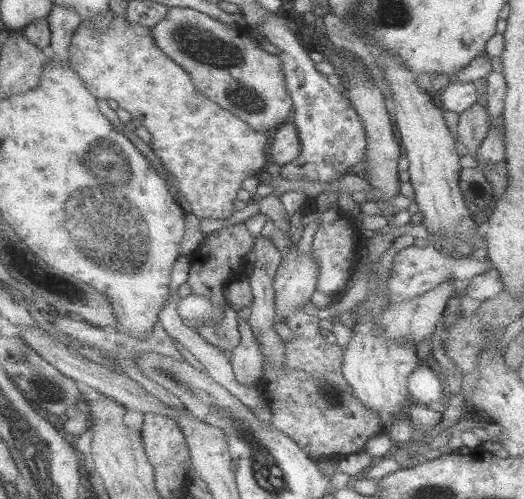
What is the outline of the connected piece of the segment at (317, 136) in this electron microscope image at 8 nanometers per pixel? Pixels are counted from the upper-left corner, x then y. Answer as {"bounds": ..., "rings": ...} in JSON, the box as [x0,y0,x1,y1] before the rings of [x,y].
{"bounds":[258,16,369,183],"rings":[[[282,16],[271,18],[258,28],[261,35],[281,50],[284,75],[294,102],[295,127],[302,144],[302,153],[289,164],[283,165],[279,176],[288,180],[335,183],[344,174],[351,173],[354,164],[366,160],[369,143],[365,124],[359,112],[353,108],[347,93],[342,88],[329,84],[327,77],[315,68],[313,58],[301,44],[300,36],[287,26],[289,23],[289,19]]]}

